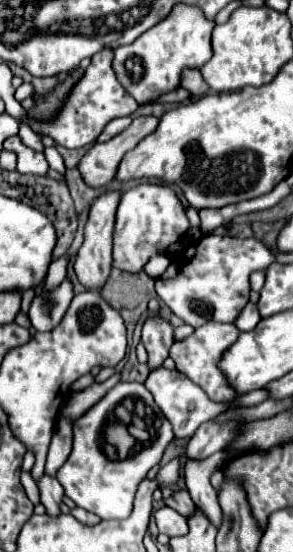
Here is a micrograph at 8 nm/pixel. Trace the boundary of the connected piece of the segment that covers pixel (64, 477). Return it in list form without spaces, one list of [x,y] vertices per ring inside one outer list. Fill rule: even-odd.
[[[118,383],[100,399],[100,403],[88,409],[86,415],[74,423],[72,455],[68,457],[68,463],[64,463],[56,479],[64,487],[66,495],[78,507],[90,513],[96,513],[100,519],[124,519],[132,513],[138,483],[148,475],[148,471],[154,465],[160,463],[164,449],[168,447],[172,439],[174,439],[172,427],[168,419],[164,419],[162,411],[156,407],[146,387],[142,383]],[[124,413],[134,415],[134,423],[132,423],[132,417],[130,417],[130,423],[124,421],[126,417]],[[120,421],[128,423],[126,429],[134,425],[130,449],[120,449],[108,443],[110,429],[114,427],[114,423],[120,423]]]

